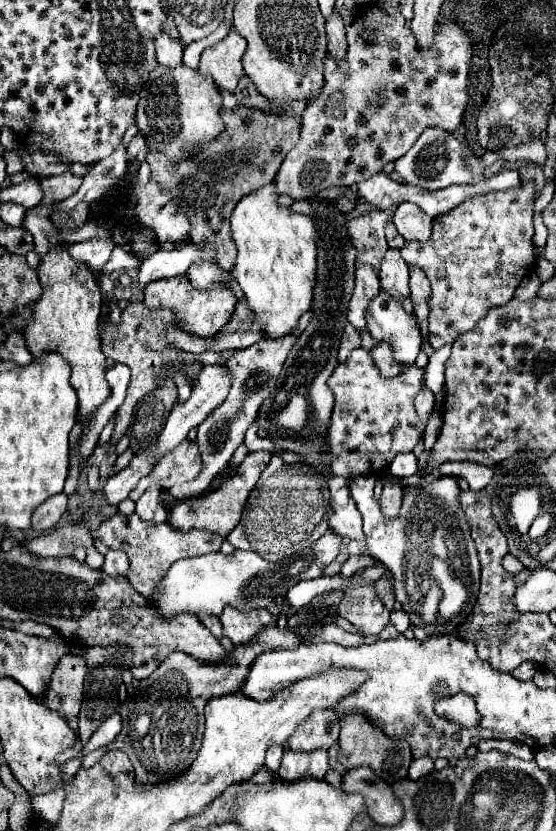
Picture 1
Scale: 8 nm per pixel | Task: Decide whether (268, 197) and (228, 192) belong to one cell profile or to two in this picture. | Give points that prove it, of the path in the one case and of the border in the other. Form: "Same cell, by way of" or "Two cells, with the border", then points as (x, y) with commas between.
Two cells, with the border (230, 271), (237, 257), (237, 249), (235, 244), (233, 244), (229, 224), (232, 211), (242, 197), (263, 188), (264, 185), (275, 180)

